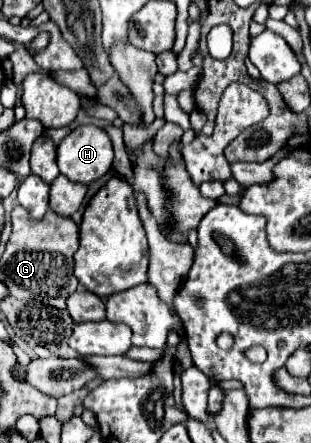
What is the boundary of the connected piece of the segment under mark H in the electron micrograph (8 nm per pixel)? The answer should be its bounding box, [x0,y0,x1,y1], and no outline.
[57,126,113,184]

